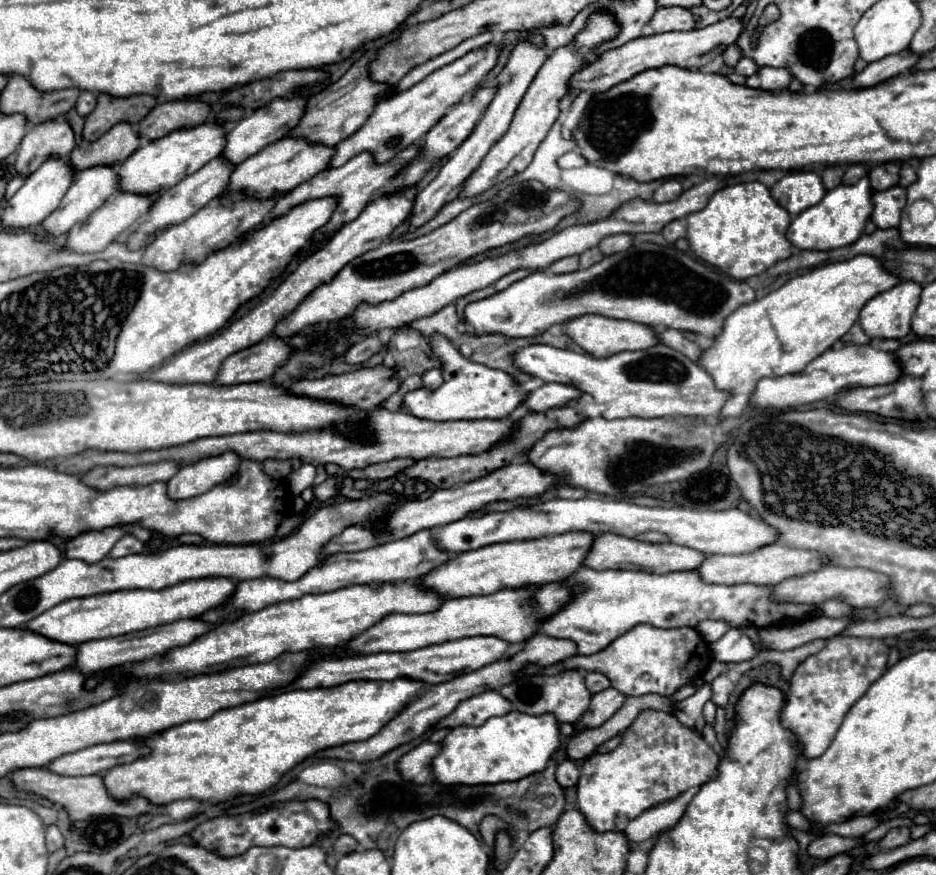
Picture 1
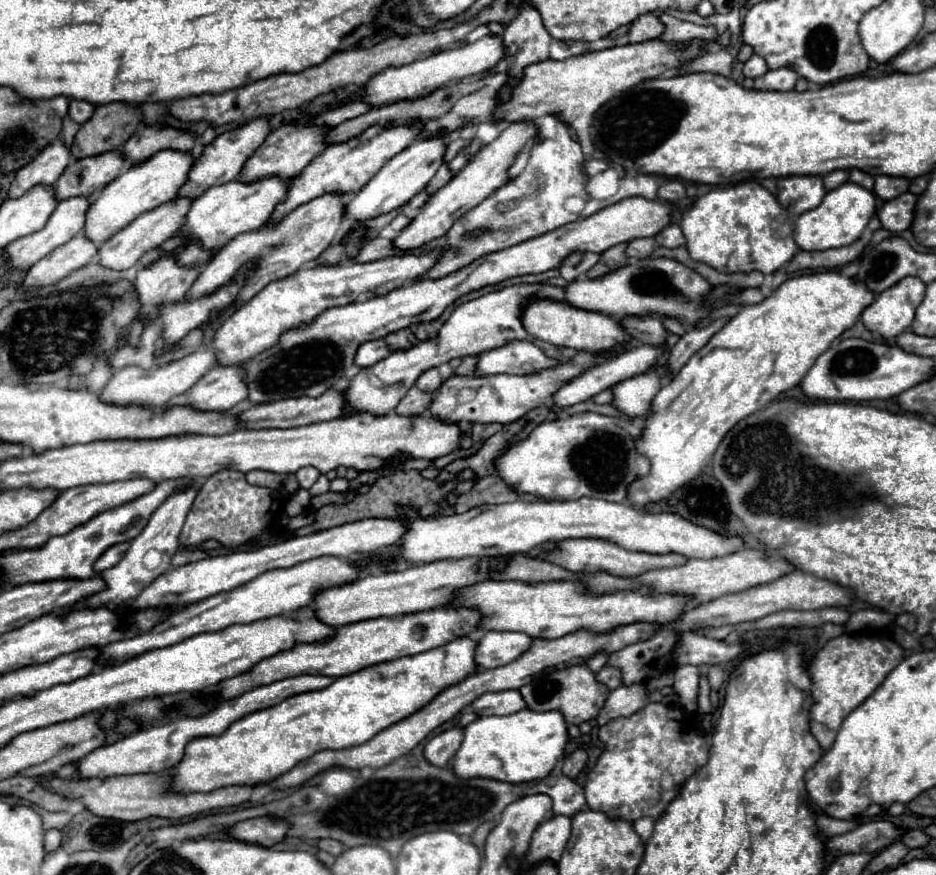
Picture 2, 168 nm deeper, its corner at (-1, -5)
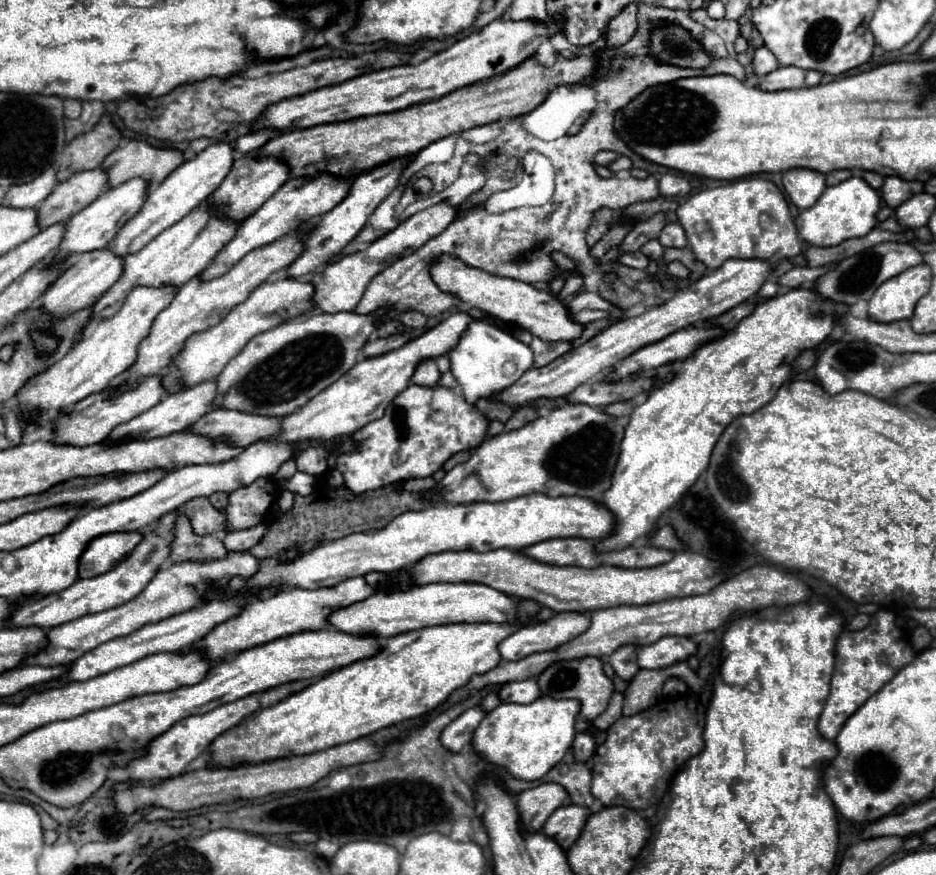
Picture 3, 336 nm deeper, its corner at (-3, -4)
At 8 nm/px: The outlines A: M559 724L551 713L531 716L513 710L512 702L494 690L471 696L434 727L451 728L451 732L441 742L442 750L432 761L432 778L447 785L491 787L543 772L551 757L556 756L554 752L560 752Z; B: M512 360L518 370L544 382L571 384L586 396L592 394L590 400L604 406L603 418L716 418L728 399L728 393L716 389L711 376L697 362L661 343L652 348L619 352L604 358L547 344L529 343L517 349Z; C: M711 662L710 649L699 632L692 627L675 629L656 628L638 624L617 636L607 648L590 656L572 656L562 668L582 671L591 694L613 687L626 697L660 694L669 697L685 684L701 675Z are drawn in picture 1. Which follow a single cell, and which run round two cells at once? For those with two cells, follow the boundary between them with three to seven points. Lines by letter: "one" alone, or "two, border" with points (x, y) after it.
A: two, border (513, 710), (502, 715), (488, 717), (479, 725), (456, 725), (451, 729)
B: one
C: two, border (583, 673), (586, 671), (599, 671), (609, 679), (611, 686)

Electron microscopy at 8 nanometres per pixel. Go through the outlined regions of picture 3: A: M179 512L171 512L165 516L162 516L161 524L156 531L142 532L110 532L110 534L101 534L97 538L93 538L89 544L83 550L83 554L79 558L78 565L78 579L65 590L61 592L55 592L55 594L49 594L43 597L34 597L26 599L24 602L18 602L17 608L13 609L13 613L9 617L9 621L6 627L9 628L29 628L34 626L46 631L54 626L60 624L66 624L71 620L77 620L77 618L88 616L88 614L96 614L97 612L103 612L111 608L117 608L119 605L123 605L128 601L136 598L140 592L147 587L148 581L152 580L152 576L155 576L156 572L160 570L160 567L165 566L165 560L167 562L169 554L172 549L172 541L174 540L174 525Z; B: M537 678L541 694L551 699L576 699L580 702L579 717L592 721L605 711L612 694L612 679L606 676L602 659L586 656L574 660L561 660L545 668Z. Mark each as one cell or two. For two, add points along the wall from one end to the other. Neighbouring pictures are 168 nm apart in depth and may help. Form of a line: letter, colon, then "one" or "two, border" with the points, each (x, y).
A: two, border (143, 532), (142, 538), (130, 554), (113, 567), (98, 575), (78, 579)
B: one

